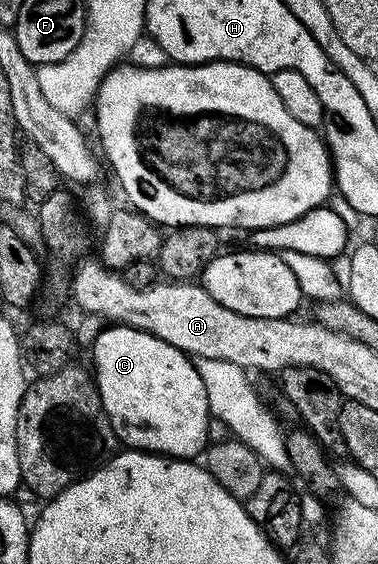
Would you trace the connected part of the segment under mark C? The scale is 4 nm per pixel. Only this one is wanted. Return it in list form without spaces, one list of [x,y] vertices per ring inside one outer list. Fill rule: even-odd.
[[[106,326],[97,336],[97,341],[92,344],[93,364],[97,367],[95,379],[97,389],[101,395],[101,401],[105,407],[107,418],[115,430],[118,441],[122,445],[128,446],[133,450],[144,450],[146,452],[155,452],[162,456],[172,456],[174,458],[197,458],[204,453],[209,444],[209,407],[207,406],[207,390],[203,390],[203,378],[199,378],[199,370],[196,363],[186,353],[181,352],[175,346],[155,338],[149,332],[141,332],[137,328],[127,328],[124,326]]]

